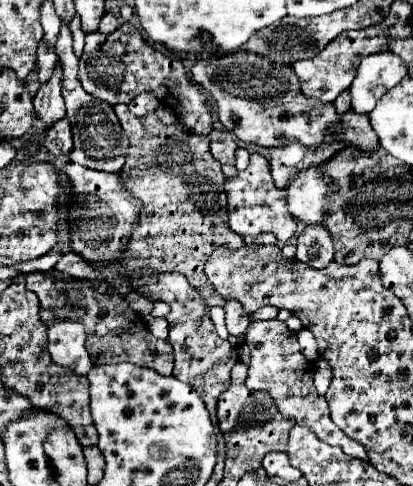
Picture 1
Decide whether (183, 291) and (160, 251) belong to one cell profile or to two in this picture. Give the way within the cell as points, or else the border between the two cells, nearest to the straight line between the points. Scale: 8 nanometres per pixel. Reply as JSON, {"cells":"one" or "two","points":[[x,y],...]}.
{"cells":"two","points":[[132,277],[138,271],[143,270],[161,274],[167,272],[182,274],[189,281],[189,284],[199,291],[200,297],[210,307]]}

